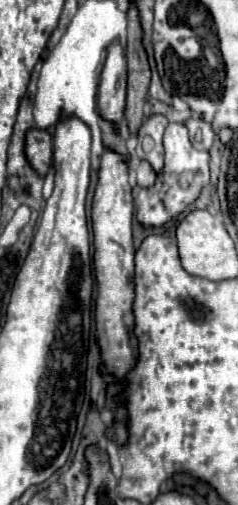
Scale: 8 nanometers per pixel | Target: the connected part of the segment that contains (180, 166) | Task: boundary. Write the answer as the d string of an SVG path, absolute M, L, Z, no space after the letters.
M169 124L165 130L163 144L165 144L165 168L163 174L159 174L159 182L151 188L133 188L137 220L145 226L163 226L169 218L175 218L191 202L195 202L199 192L209 184L209 152L191 146L187 128L183 124Z

